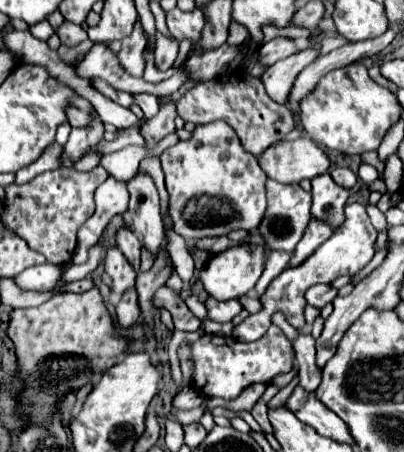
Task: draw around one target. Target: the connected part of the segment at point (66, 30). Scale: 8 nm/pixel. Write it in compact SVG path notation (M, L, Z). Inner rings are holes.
M64 22L64 24L58 28L58 36L60 36L62 44L66 44L66 46L78 46L80 42L88 40L86 30L82 30L82 26L72 24L72 22Z

